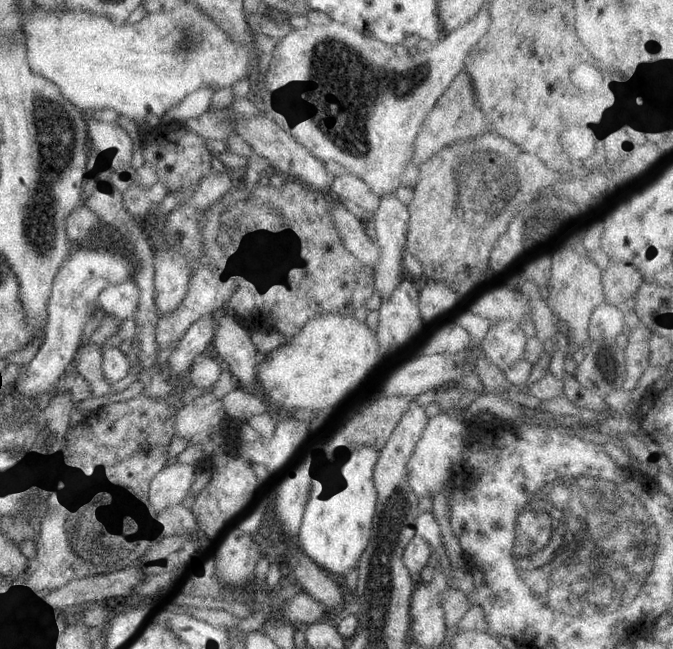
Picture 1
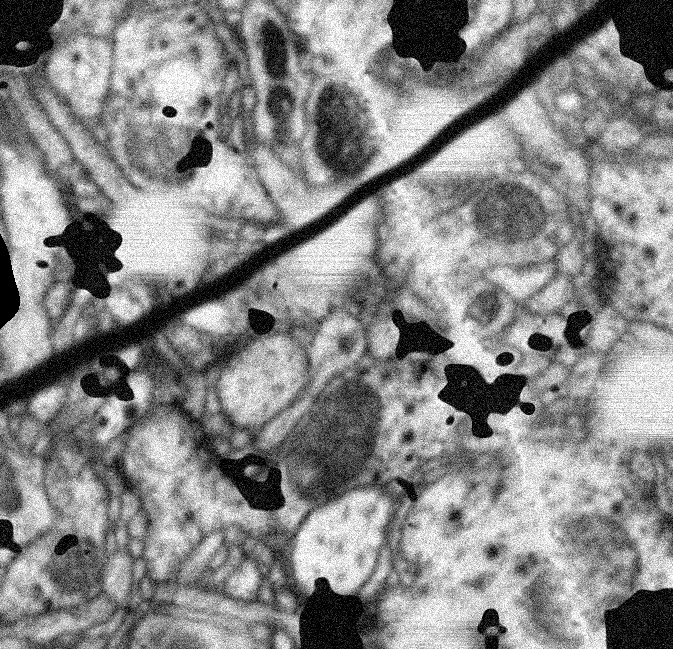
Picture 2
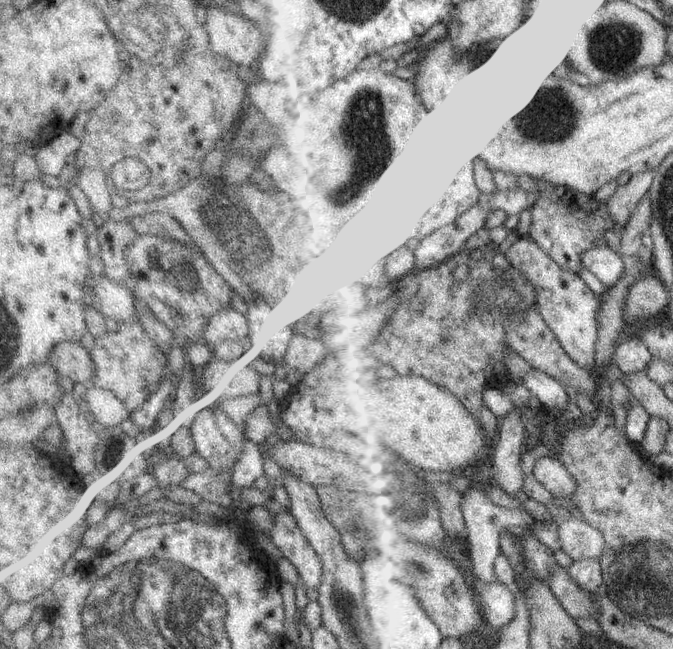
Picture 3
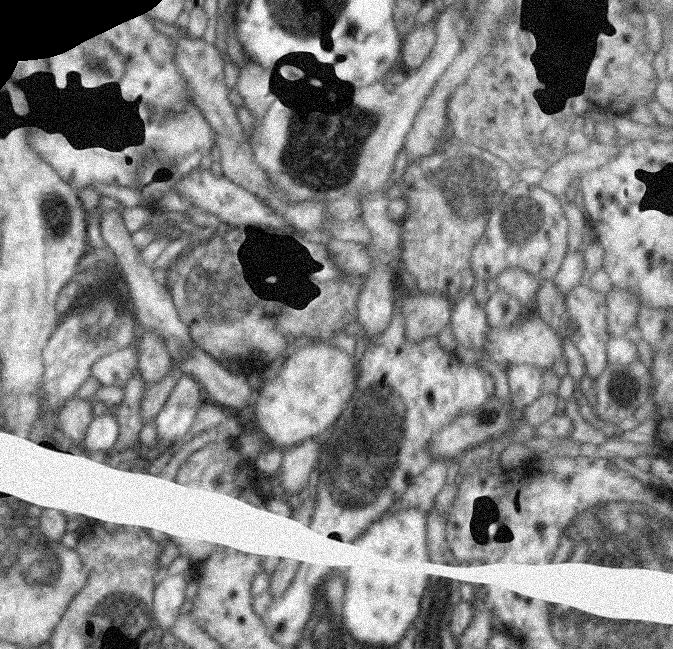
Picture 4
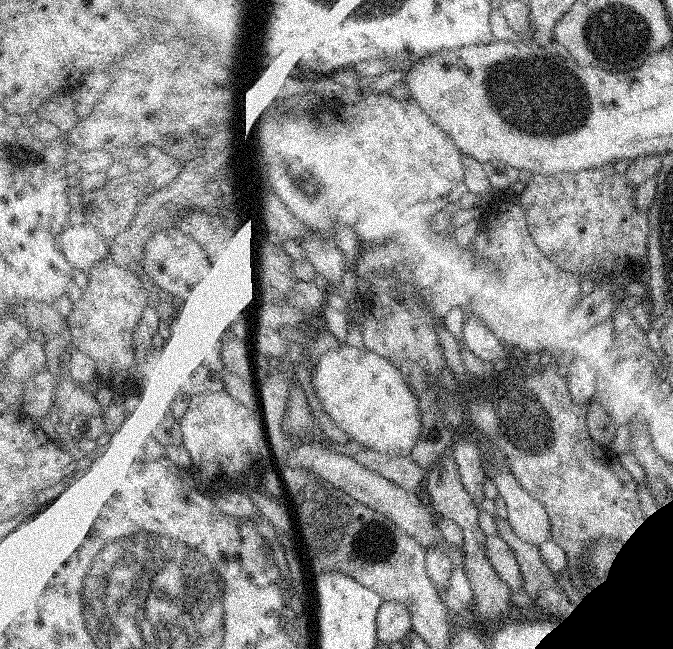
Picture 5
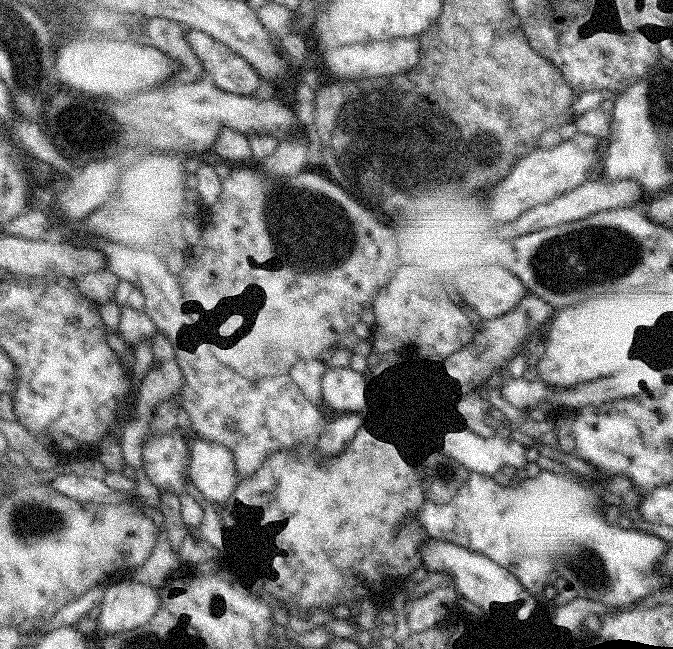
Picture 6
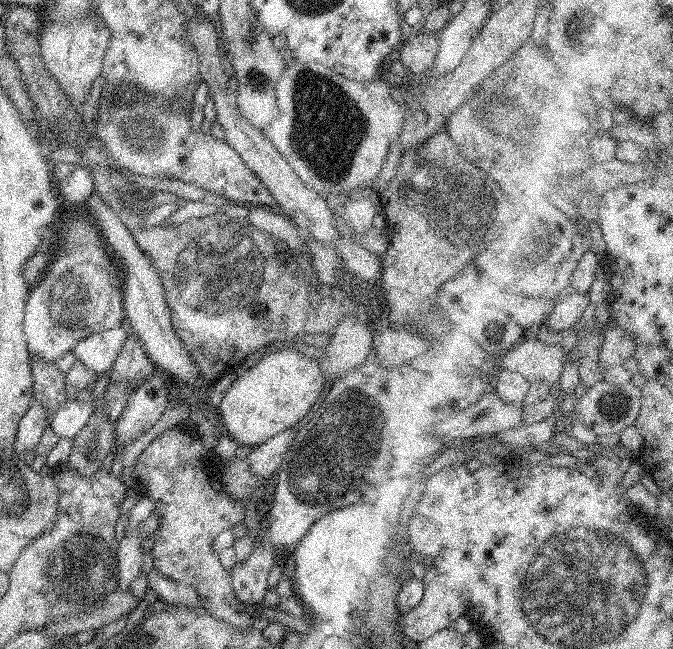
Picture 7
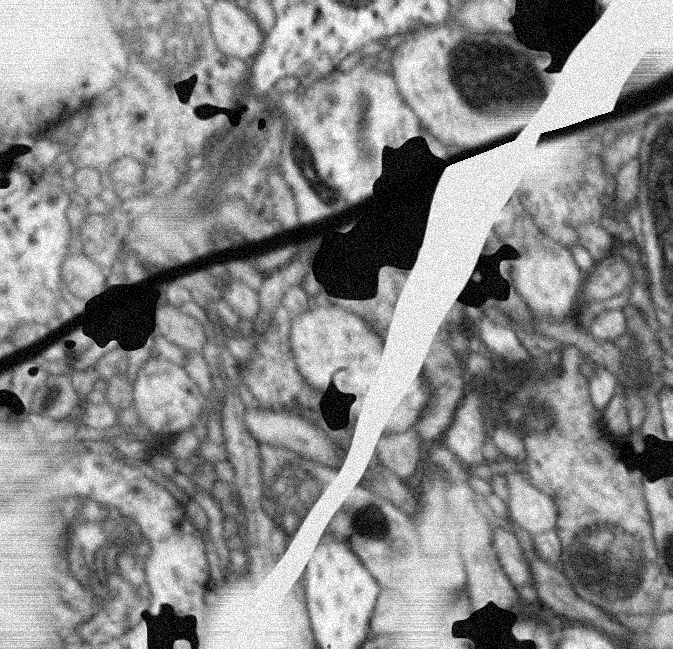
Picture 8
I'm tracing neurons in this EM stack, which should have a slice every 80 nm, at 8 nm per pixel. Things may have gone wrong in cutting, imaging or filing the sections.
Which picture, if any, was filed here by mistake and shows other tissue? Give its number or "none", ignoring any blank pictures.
6

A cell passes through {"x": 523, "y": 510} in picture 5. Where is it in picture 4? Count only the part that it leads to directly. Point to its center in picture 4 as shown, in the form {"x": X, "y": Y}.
{"x": 172, "y": 594}

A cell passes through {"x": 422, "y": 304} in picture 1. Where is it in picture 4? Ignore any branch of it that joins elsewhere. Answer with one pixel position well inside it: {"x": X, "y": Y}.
{"x": 426, "y": 317}

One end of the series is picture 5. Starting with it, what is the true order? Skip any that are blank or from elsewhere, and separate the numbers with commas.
5, 8, 3, 1, 4, 7, 2

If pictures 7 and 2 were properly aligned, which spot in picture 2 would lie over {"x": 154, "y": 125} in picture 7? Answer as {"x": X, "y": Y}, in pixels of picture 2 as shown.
{"x": 172, "y": 143}

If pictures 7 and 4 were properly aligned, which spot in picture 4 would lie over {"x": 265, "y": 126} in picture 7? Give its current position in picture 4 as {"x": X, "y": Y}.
{"x": 265, "y": 147}

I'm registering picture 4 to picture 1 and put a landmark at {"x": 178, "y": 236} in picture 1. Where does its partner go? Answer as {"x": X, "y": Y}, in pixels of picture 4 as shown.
{"x": 159, "y": 297}

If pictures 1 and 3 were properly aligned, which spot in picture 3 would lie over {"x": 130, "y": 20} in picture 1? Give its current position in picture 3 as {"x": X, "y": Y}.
{"x": 593, "y": 91}

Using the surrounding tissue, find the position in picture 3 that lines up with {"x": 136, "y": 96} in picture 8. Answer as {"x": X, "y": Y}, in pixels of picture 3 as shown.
{"x": 135, "y": 98}

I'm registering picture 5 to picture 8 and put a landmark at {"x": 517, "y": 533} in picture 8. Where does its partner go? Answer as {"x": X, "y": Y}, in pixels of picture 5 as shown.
{"x": 516, "y": 547}

